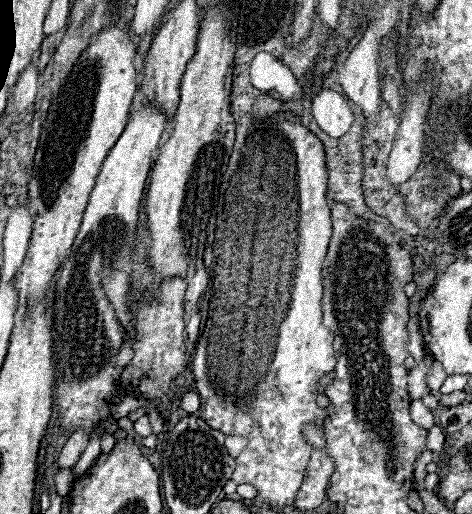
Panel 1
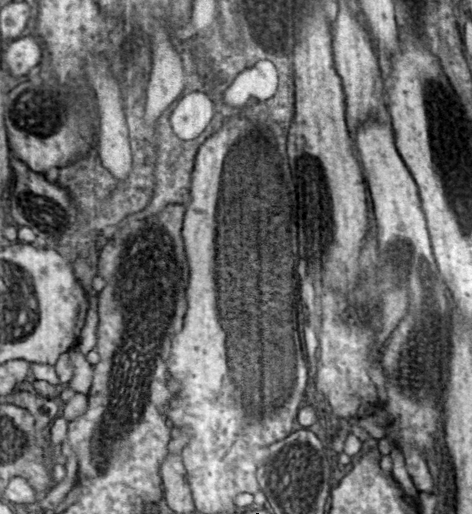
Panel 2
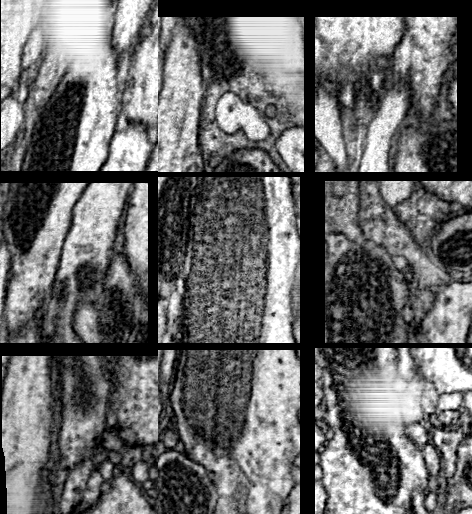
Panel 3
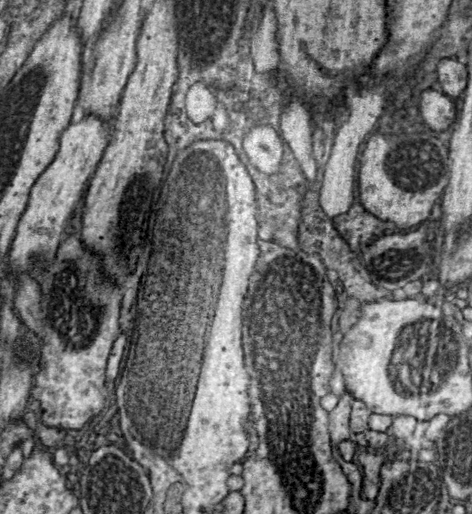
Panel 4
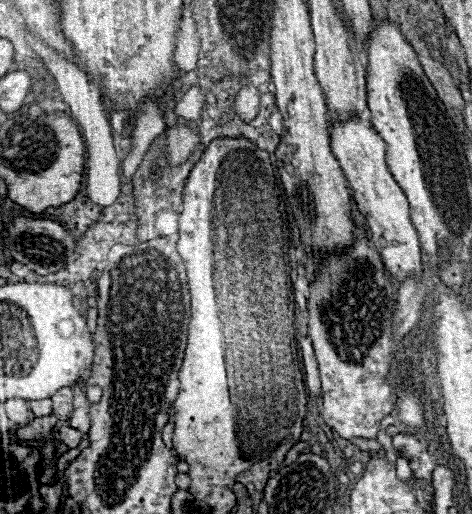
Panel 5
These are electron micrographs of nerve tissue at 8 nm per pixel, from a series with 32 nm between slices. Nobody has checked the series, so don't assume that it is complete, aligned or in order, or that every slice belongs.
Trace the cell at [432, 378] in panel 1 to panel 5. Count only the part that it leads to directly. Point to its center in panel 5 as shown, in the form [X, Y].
[61, 401]

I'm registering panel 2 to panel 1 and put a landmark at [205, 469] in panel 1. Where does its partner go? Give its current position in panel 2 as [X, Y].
[286, 482]

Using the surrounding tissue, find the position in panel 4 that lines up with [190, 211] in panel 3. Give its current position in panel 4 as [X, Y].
[152, 210]

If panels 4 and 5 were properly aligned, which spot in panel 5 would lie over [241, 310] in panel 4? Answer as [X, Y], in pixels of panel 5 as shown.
[189, 306]

